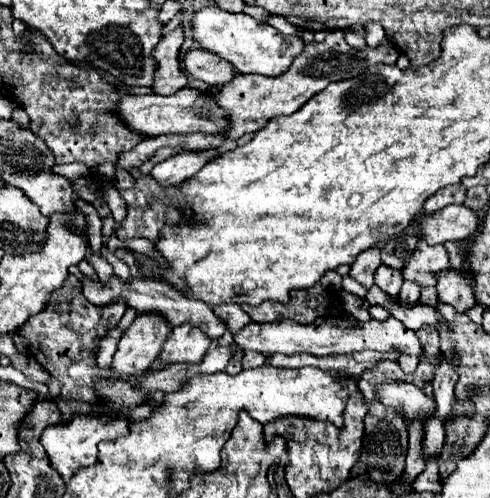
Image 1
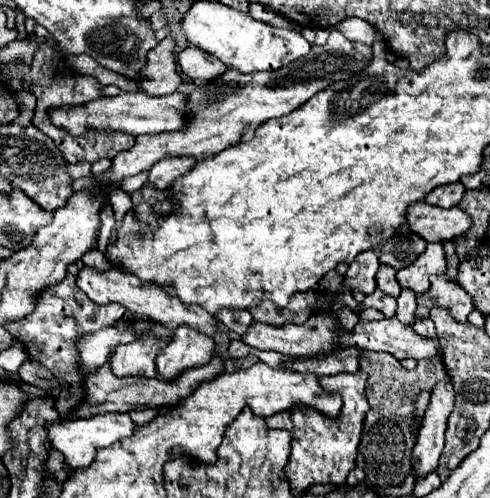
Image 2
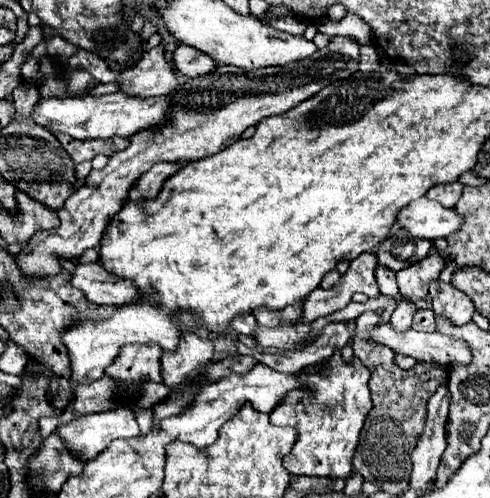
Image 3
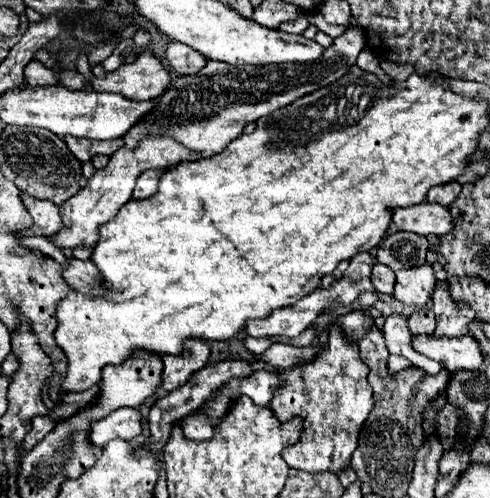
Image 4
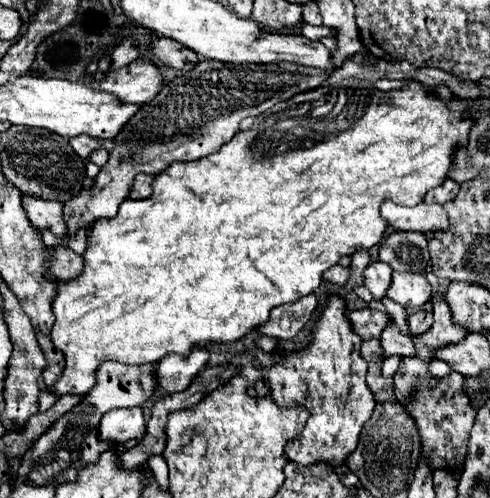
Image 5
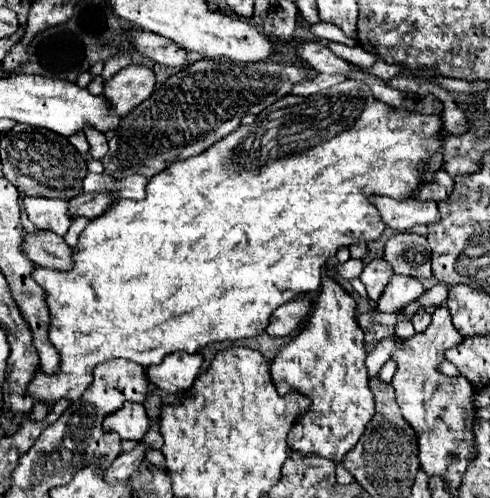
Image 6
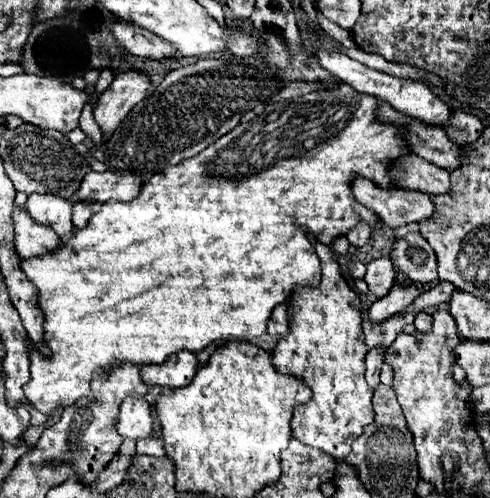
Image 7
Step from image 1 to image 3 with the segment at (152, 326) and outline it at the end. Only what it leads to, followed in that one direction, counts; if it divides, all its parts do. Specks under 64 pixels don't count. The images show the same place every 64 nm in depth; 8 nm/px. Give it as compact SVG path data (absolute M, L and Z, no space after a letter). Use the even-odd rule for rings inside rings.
M128 344L116 362L106 368L106 374L125 385L124 396L130 399L135 395L134 384L160 382L160 356L162 348L158 344Z

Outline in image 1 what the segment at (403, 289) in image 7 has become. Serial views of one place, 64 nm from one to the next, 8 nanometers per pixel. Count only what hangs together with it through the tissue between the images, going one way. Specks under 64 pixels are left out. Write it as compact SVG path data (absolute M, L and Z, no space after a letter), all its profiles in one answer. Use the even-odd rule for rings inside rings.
M420 238L414 256L402 270L402 278L418 284L420 288L426 288L426 286L434 286L436 274L440 270L448 270L448 268L450 268L450 264L448 264L446 248L442 244L430 246L430 244L426 244L424 238Z

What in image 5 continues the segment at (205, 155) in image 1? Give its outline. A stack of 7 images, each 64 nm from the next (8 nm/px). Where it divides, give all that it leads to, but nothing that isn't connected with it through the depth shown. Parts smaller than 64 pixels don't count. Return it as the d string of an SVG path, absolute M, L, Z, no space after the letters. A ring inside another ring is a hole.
M138 174L130 186L130 198L132 200L140 200L140 198L148 198L152 194L152 184L154 176L152 174Z

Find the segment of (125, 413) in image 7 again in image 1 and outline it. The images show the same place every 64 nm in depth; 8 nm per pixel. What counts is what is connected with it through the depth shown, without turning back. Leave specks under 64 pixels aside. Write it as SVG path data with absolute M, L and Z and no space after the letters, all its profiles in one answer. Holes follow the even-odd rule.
M74 416L68 422L52 424L42 432L42 446L48 452L48 458L52 466L60 472L64 482L70 480L70 476L84 466L94 464L94 450L104 440L116 440L120 436L128 434L128 418L114 418L114 416Z

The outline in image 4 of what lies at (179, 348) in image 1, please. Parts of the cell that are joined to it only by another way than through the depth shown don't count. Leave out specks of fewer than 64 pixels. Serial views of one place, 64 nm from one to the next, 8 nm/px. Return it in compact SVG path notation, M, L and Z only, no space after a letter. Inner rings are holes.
M188 340L186 348L180 356L164 356L164 370L162 370L162 388L166 392L174 392L182 388L196 370L204 368L210 358L210 348L202 340Z

